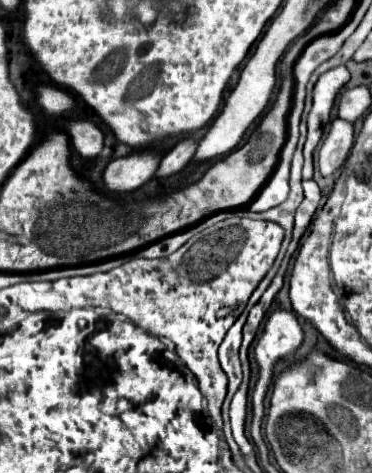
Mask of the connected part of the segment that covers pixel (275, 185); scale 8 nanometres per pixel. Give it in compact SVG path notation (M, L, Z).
M291 138L285 140L275 172L271 174L269 182L259 190L255 200L249 204L251 212L265 212L265 210L275 208L287 200L287 196L289 196L289 166L291 166L295 146L297 146L297 140L291 140Z

